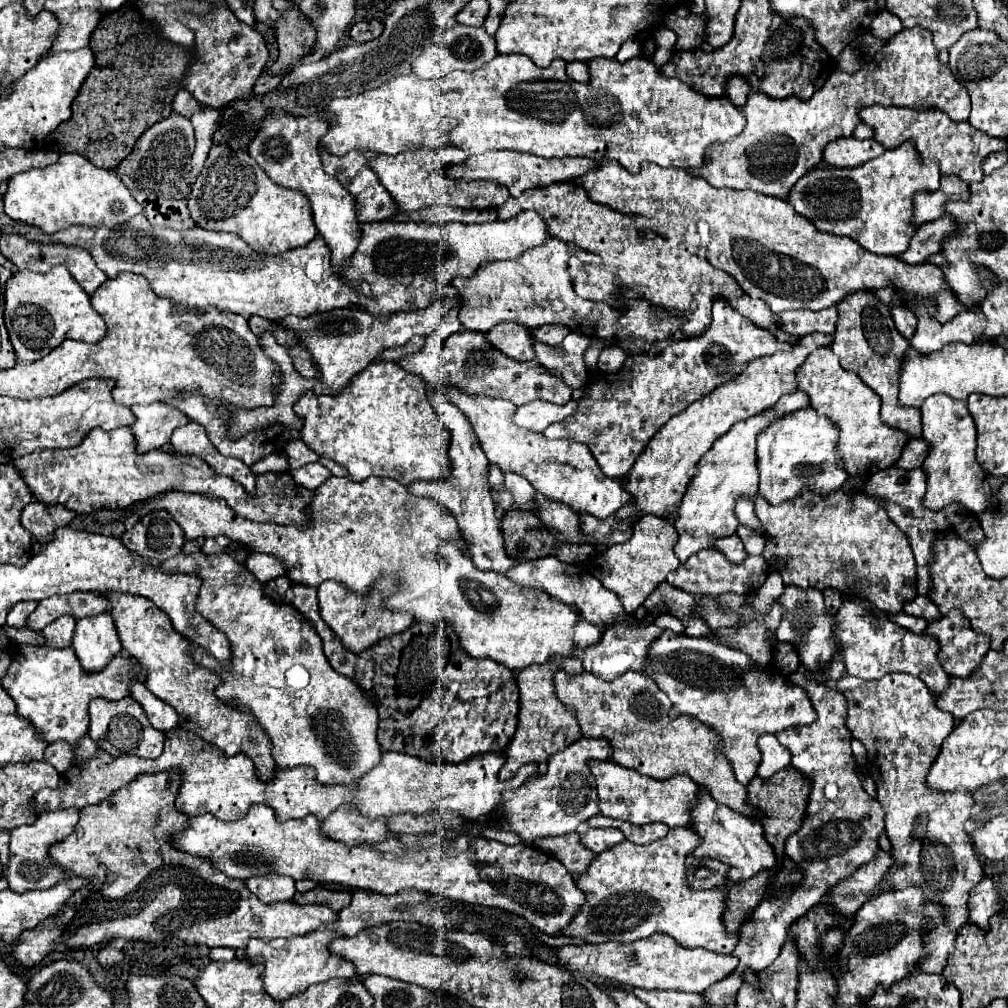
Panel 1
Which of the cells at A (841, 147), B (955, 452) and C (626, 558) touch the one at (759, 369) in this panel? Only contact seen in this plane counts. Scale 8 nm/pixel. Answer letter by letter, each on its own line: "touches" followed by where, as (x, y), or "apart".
A: apart
B: apart
C: touches (624, 541)

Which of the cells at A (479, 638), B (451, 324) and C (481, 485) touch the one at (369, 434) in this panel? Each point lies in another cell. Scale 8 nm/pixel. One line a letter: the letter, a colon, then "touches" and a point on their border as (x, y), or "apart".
A: touches (378, 476)
B: touches (411, 372)
C: touches (449, 444)

